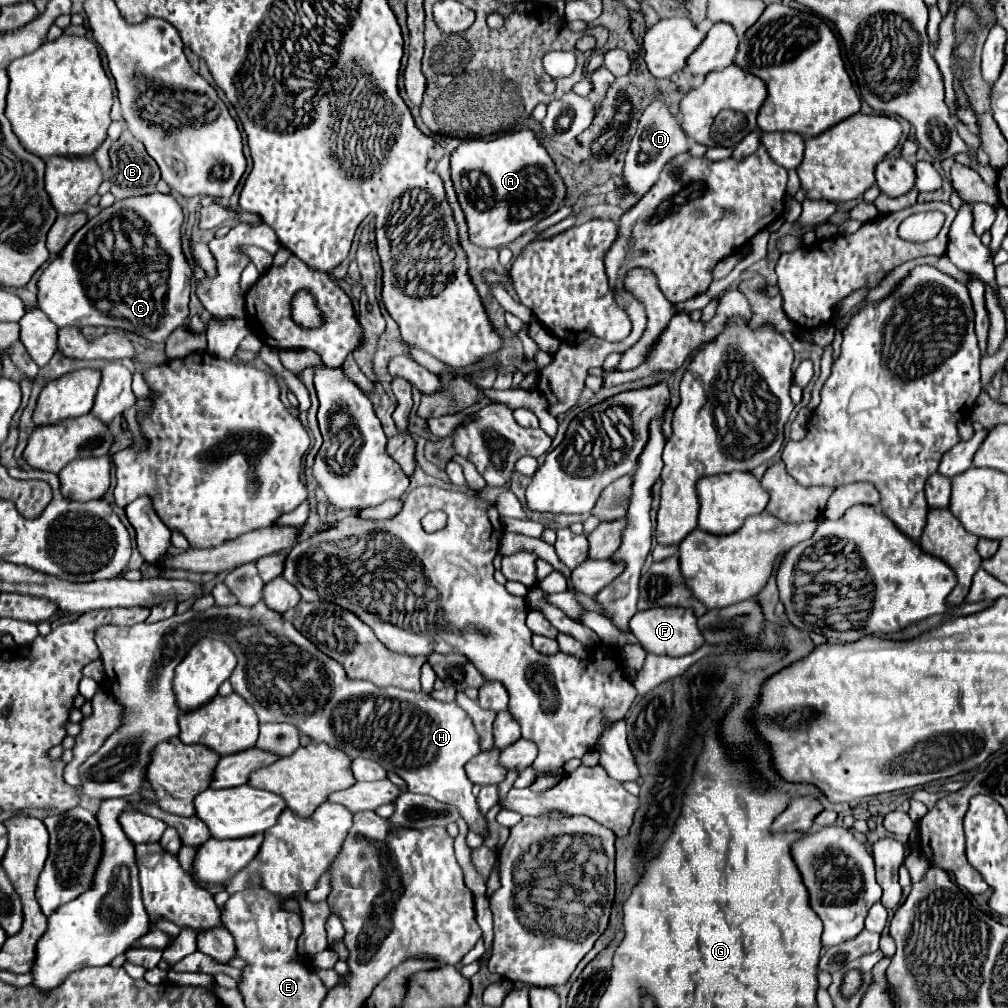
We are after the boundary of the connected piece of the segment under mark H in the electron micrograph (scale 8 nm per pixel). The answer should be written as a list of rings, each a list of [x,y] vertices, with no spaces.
[[[260,602],[260,604],[252,606],[252,608],[246,608],[246,606],[236,604],[236,606],[226,606],[226,608],[222,608],[222,606],[212,606],[212,608],[204,610],[204,612],[188,610],[188,612],[184,612],[184,614],[174,614],[172,618],[162,620],[162,622],[156,622],[156,624],[140,622],[140,624],[134,624],[134,626],[102,626],[102,628],[98,630],[98,634],[96,634],[96,644],[98,644],[98,648],[100,648],[100,652],[102,652],[102,660],[104,660],[104,666],[106,666],[106,676],[108,676],[108,680],[110,680],[110,690],[112,690],[112,696],[124,706],[124,714],[122,714],[122,724],[120,724],[120,728],[118,728],[114,734],[110,734],[110,736],[106,738],[106,742],[100,746],[100,750],[98,750],[96,754],[92,754],[92,756],[82,764],[82,768],[80,768],[80,778],[82,778],[80,794],[82,794],[82,796],[90,796],[90,798],[104,800],[104,798],[112,798],[112,796],[132,796],[132,794],[140,794],[140,798],[150,800],[150,802],[156,804],[156,792],[154,792],[154,788],[150,786],[150,782],[148,782],[148,778],[146,778],[146,768],[148,768],[148,764],[150,764],[150,760],[152,760],[152,752],[154,752],[154,748],[156,748],[160,742],[170,740],[172,736],[178,734],[178,716],[180,716],[180,710],[176,708],[178,704],[176,704],[176,700],[174,700],[174,690],[172,690],[174,670],[176,670],[176,666],[182,662],[182,658],[186,656],[186,652],[196,644],[196,640],[200,640],[200,636],[202,636],[202,638],[220,638],[220,640],[224,640],[224,642],[232,648],[232,652],[234,652],[236,658],[238,658],[238,666],[236,666],[234,674],[230,676],[230,682],[232,682],[232,686],[234,686],[234,692],[240,694],[240,696],[254,708],[254,712],[258,714],[258,720],[260,720],[260,722],[288,722],[288,724],[294,724],[302,734],[310,736],[314,742],[326,742],[328,746],[334,746],[334,748],[344,750],[352,760],[354,760],[356,756],[364,756],[364,758],[372,758],[372,760],[376,760],[386,772],[396,772],[396,774],[406,782],[406,786],[408,786],[410,792],[416,792],[416,794],[428,794],[428,796],[434,796],[434,798],[440,800],[440,802],[454,804],[454,806],[460,810],[460,816],[468,822],[470,830],[474,830],[474,832],[478,832],[482,838],[486,838],[486,820],[484,820],[484,816],[478,812],[476,796],[472,794],[474,784],[468,780],[466,770],[464,770],[466,762],[468,762],[470,758],[474,758],[474,756],[480,752],[480,736],[478,736],[478,732],[476,732],[476,728],[474,728],[474,724],[472,724],[472,718],[470,718],[458,704],[444,704],[444,702],[438,702],[438,700],[434,700],[432,696],[428,696],[428,694],[424,694],[424,692],[408,692],[408,690],[400,690],[400,688],[378,688],[378,686],[374,686],[372,682],[350,680],[350,678],[344,674],[342,666],[340,666],[336,660],[332,660],[332,658],[328,658],[326,654],[322,654],[322,652],[320,652],[310,640],[306,640],[306,638],[304,638],[304,636],[302,636],[302,634],[300,634],[288,620],[284,620],[282,614],[270,610],[264,602]]]

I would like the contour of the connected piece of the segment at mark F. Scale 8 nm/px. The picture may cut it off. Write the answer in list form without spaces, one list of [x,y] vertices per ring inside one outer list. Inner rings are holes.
[[[652,608],[652,610],[640,610],[630,620],[630,630],[638,638],[638,642],[654,652],[654,654],[666,654],[666,656],[686,656],[696,652],[702,644],[702,632],[698,630],[698,618],[690,608]]]

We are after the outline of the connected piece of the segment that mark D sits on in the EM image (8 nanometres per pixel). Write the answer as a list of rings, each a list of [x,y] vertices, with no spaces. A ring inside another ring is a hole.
[[[660,100],[652,102],[640,118],[636,136],[630,142],[630,150],[626,154],[626,164],[624,164],[624,190],[644,196],[646,190],[650,190],[650,186],[658,180],[664,164],[668,160],[672,160],[674,156],[686,152],[690,148],[688,138],[680,126],[680,122],[676,120],[676,116],[668,110],[668,106]]]

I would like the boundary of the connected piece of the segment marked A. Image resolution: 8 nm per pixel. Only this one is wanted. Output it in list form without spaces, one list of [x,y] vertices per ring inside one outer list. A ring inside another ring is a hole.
[[[532,130],[510,132],[494,140],[466,140],[452,152],[450,164],[454,188],[468,220],[470,240],[482,248],[500,248],[514,242],[540,220],[554,214],[566,198],[564,180]],[[486,178],[490,194],[480,196],[480,184]]]

